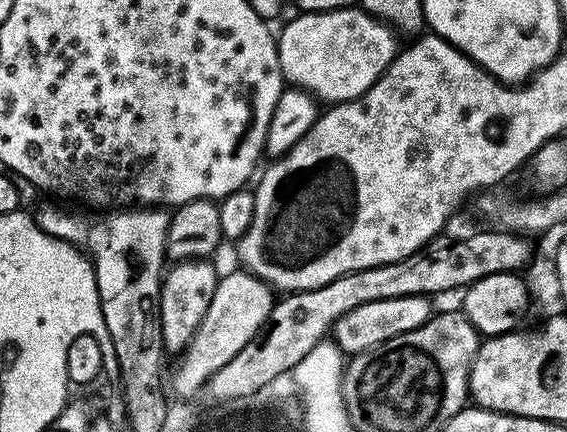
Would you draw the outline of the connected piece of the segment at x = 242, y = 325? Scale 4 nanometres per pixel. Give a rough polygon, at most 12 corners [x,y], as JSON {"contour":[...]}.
{"contour":[[223,273],[213,303],[169,373],[191,399],[259,334],[273,290]]}

